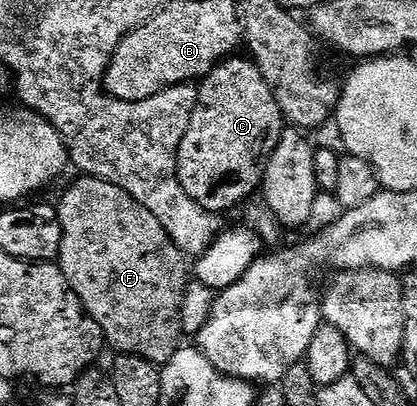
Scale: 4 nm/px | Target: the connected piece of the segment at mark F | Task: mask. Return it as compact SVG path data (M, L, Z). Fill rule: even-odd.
M81 176L78 179L78 182L73 182L66 188L61 202L58 201L56 203L59 224L63 228L61 257L59 259L63 276L67 276L67 284L71 284L75 296L79 296L83 308L95 320L95 324L99 324L106 343L110 347L114 346L114 351L122 354L137 354L141 358L146 358L149 362L156 362L158 364L169 362L171 356L175 356L175 352L182 349L183 346L183 342L181 342L183 341L181 332L183 292L185 291L185 285L191 280L191 266L187 261L187 255L173 243L171 236L167 236L163 224L159 224L159 220L155 220L155 216L151 216L151 212L147 212L147 208L143 208L143 204L139 204L139 200L135 200L130 194L123 192L123 188L119 188L107 180L99 180L98 178Z

